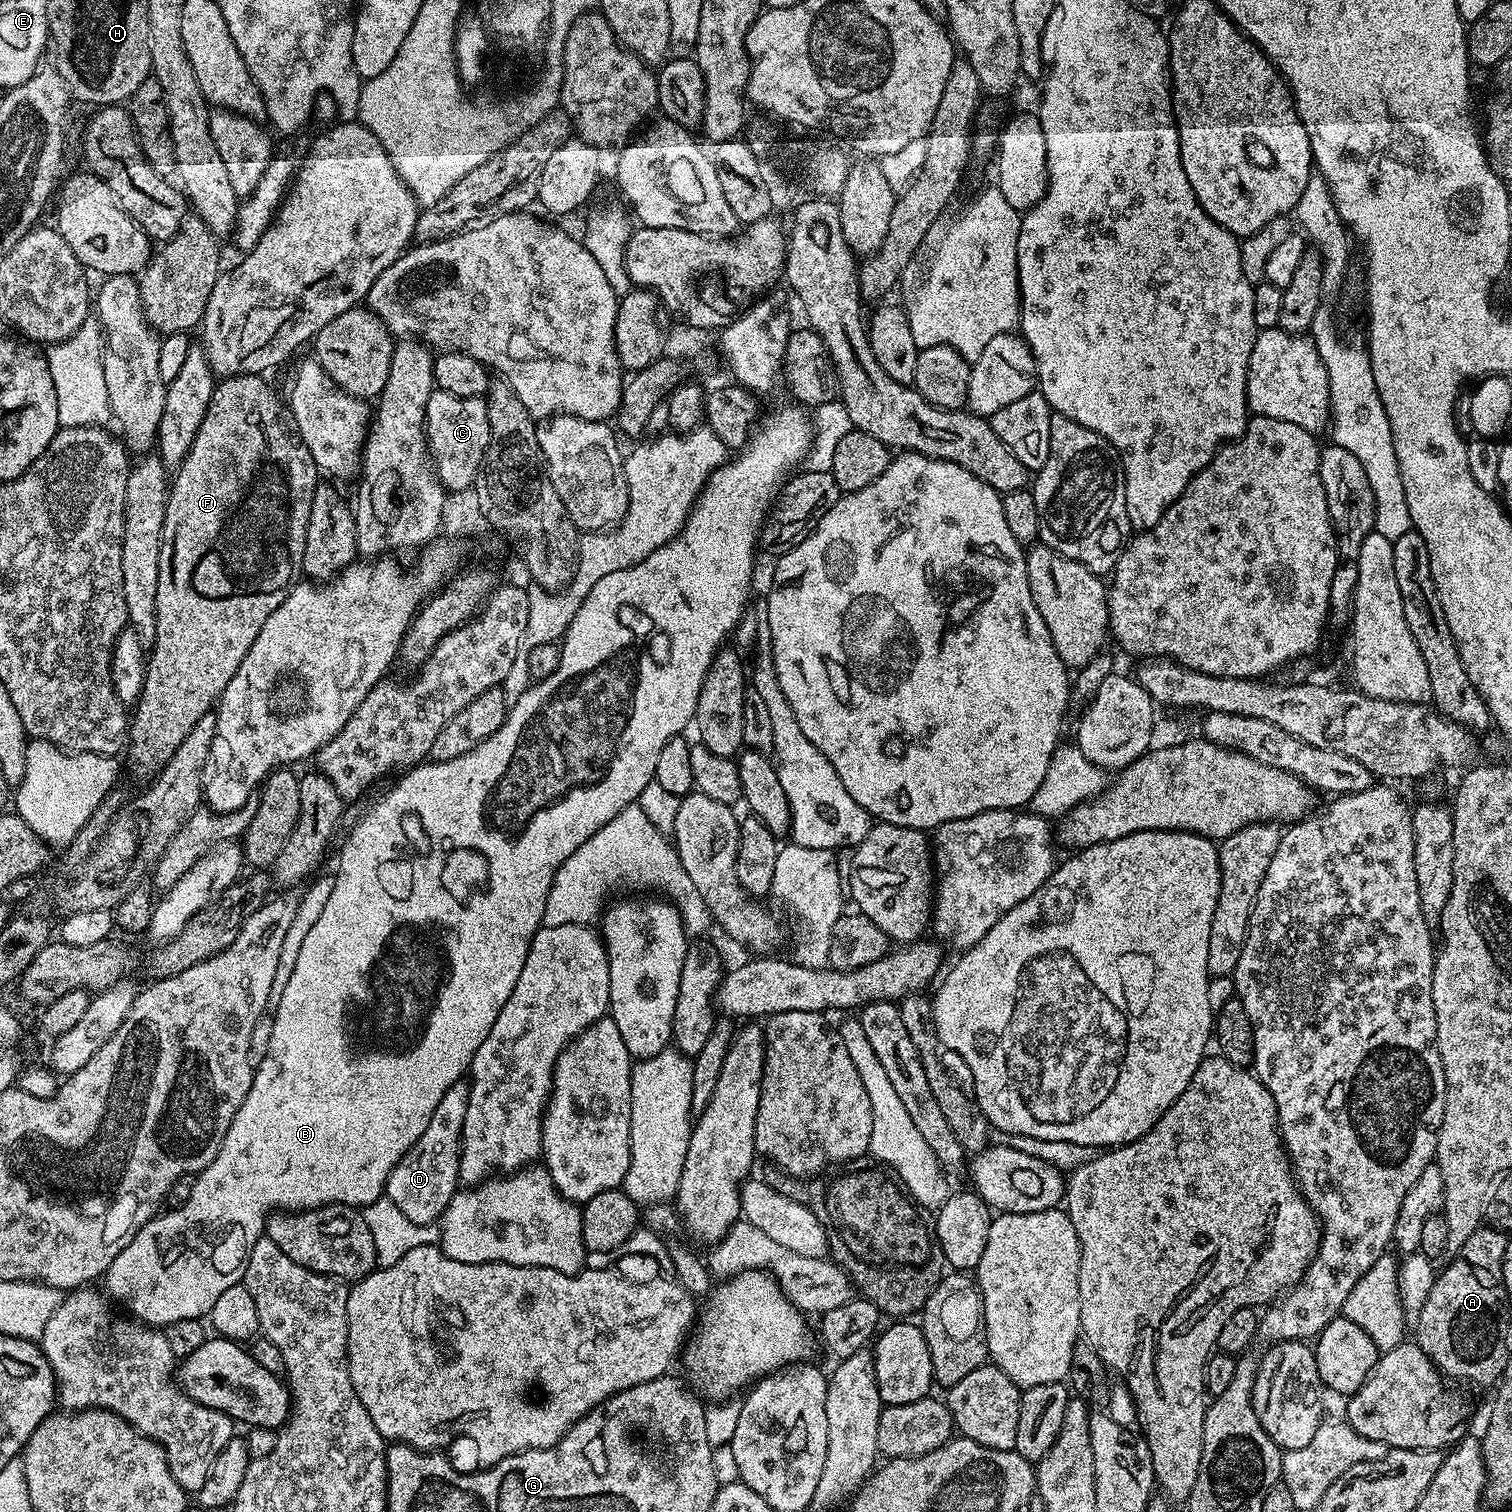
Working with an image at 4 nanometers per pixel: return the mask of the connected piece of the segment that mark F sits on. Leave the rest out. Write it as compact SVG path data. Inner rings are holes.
M263 375L226 376L217 383L214 394L210 398L210 406L206 406L206 418L202 418L202 426L198 426L198 434L194 434L194 442L186 454L186 458L175 469L170 480L168 500L164 503L164 521L160 535L160 553L158 554L158 594L156 595L156 629L154 642L146 658L144 669L144 685L140 697L136 699L130 712L126 753L128 764L136 776L155 777L166 766L166 762L182 746L182 738L194 730L198 718L207 715L219 701L220 695L226 690L230 678L242 666L242 658L254 646L254 638L266 626L266 618L282 606L288 596L288 589L293 587L298 573L301 571L302 554L306 550L306 530L310 518L310 506L314 500L314 490L318 483L318 469L314 458L310 458L310 450L296 435L293 425L286 419L286 408L276 397L271 386L264 381Z

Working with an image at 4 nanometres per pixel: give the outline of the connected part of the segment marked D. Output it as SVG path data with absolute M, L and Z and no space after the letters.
M467 1083L450 1086L430 1117L430 1126L422 1130L422 1136L414 1142L414 1146L410 1146L410 1150L406 1150L398 1166L390 1170L386 1195L392 1199L394 1206L398 1206L398 1210L402 1210L402 1214L406 1214L406 1218L410 1218L410 1222L436 1224L452 1201L452 1195L458 1191L460 1135L467 1105Z

